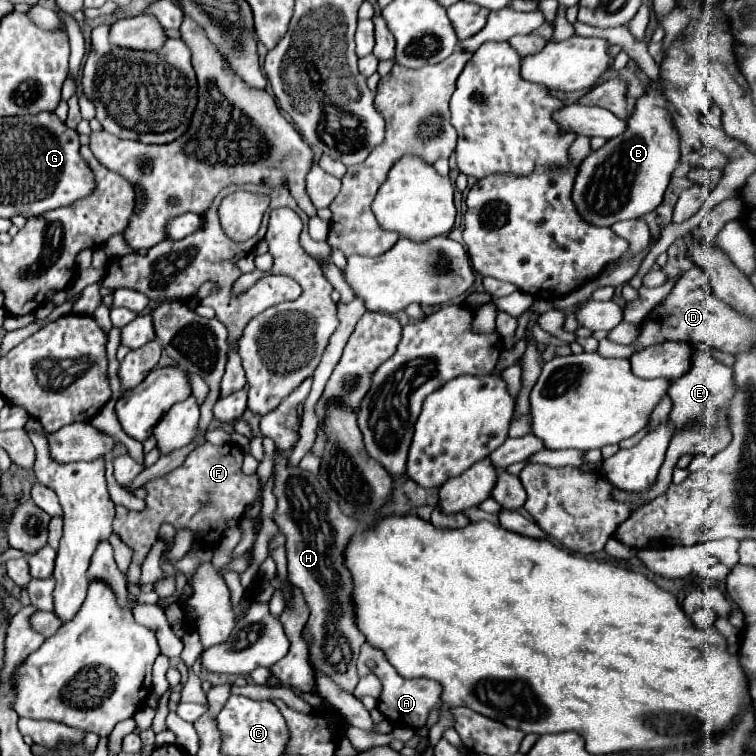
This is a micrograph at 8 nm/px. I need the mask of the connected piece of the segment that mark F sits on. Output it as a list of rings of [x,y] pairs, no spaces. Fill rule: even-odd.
[[[202,441],[194,451],[188,453],[186,461],[180,467],[144,485],[148,491],[148,497],[146,497],[148,507],[144,511],[138,513],[126,507],[116,507],[114,533],[132,551],[132,561],[126,571],[128,581],[138,583],[142,561],[150,551],[152,543],[156,541],[156,535],[162,523],[172,523],[176,529],[188,527],[196,535],[200,535],[204,541],[212,543],[226,529],[234,527],[236,521],[240,521],[248,503],[252,503],[260,495],[258,475],[244,475],[240,467],[242,467],[242,451],[238,445],[228,443],[222,447],[216,447],[208,441]],[[204,499],[210,499],[210,503],[202,505]]]

